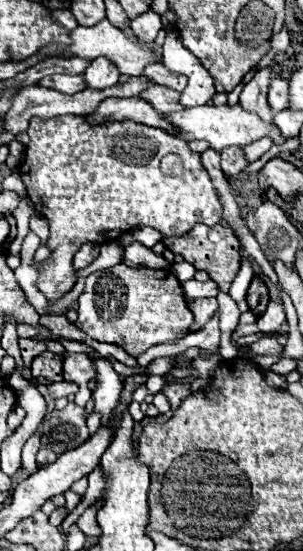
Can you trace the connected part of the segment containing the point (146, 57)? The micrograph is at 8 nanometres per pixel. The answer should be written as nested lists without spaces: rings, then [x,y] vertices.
[[[103,18],[101,22],[97,22],[97,24],[91,26],[91,28],[77,26],[77,28],[71,32],[71,40],[73,40],[71,46],[51,44],[51,46],[47,46],[47,48],[41,48],[39,54],[59,54],[61,50],[69,50],[71,54],[81,56],[81,58],[87,58],[87,60],[105,56],[105,58],[109,58],[109,60],[121,70],[121,74],[129,74],[129,76],[141,76],[141,70],[145,70],[145,66],[147,66],[149,62],[161,62],[159,50],[153,50],[153,48],[149,48],[149,46],[145,46],[145,44],[139,44],[137,40],[129,38],[123,30],[119,30],[117,26],[113,26],[107,18]]]

